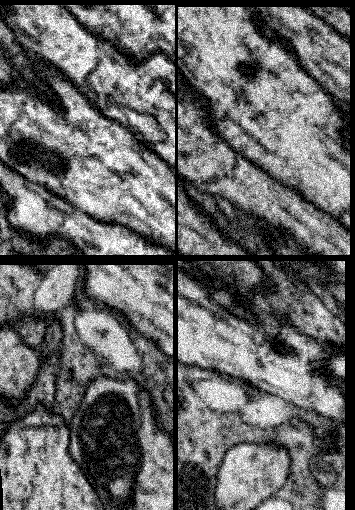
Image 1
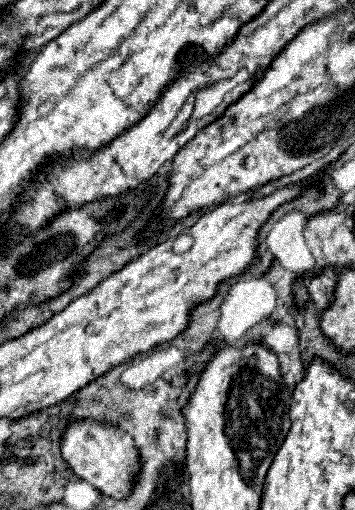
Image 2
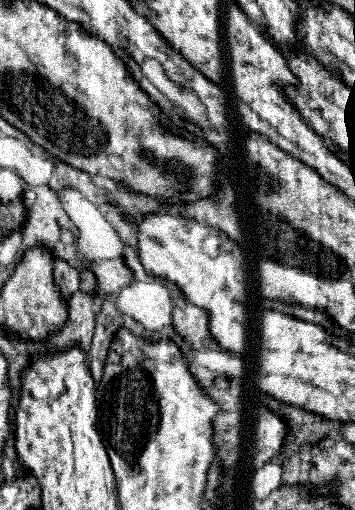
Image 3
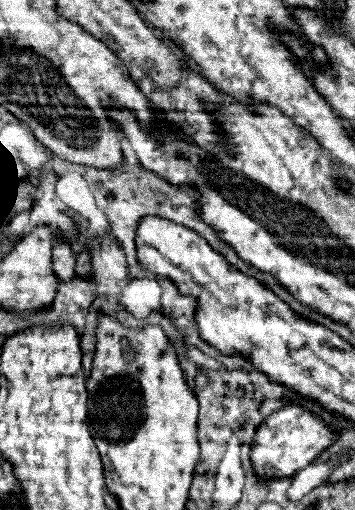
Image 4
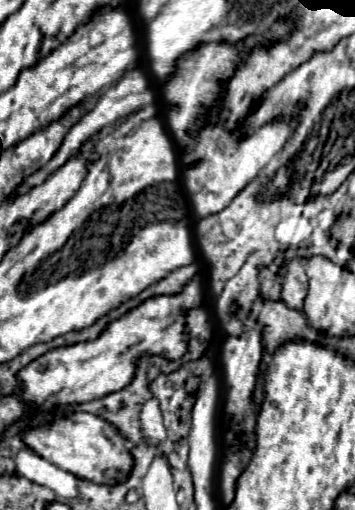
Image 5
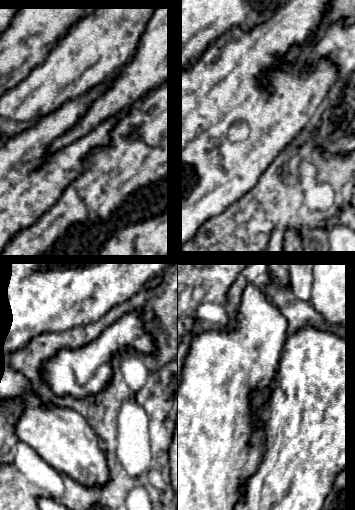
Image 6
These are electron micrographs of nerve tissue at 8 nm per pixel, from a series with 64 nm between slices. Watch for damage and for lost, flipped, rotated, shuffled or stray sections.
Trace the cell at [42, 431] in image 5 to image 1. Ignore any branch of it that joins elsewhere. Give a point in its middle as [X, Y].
[251, 473]

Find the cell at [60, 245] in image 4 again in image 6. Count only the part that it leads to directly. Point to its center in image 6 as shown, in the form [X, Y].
[315, 245]

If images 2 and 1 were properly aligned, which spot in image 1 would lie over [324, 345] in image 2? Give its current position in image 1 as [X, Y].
[37, 376]

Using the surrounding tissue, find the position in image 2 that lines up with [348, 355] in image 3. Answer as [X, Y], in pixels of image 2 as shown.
[1, 359]

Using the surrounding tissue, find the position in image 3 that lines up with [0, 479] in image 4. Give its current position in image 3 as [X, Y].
[24, 485]

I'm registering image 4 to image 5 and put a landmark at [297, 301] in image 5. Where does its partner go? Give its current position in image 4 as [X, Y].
[64, 265]

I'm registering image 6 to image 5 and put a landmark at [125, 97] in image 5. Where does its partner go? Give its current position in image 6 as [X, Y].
[102, 107]

